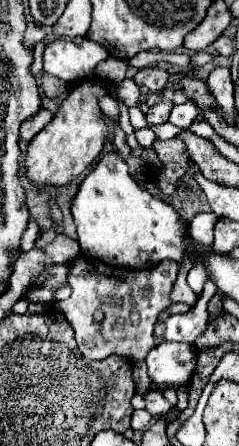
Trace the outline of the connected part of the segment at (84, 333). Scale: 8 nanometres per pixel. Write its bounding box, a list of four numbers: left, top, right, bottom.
[56,254,180,360]

